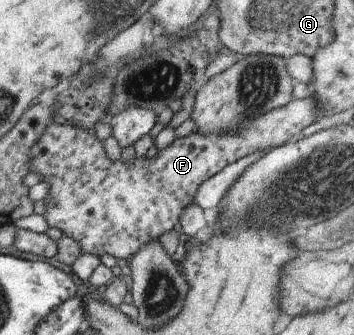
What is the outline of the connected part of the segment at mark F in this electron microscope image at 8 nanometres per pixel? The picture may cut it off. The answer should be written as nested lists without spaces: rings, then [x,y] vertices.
[[[311,93],[305,99],[297,99],[275,111],[269,111],[269,115],[261,115],[249,125],[241,127],[241,131],[237,133],[203,135],[195,131],[183,139],[176,138],[167,149],[158,151],[151,159],[135,156],[131,159],[131,163],[121,160],[111,161],[105,154],[104,141],[99,140],[96,133],[78,126],[59,125],[53,122],[45,129],[39,143],[33,145],[33,151],[29,151],[29,157],[33,161],[31,172],[39,173],[43,177],[42,181],[49,183],[49,193],[45,197],[47,207],[43,217],[49,227],[56,227],[63,231],[66,237],[75,239],[85,254],[97,257],[104,254],[112,255],[124,265],[147,243],[174,229],[177,221],[180,221],[184,208],[197,195],[198,188],[204,181],[249,153],[265,151],[271,147],[277,148],[283,142],[292,141],[297,133],[321,120],[319,107],[321,105]]]

